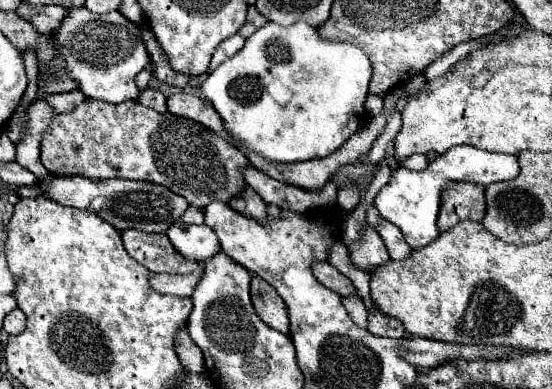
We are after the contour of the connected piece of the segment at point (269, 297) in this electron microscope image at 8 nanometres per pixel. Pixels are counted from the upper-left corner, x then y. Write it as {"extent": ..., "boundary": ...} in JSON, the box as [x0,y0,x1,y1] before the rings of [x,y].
{"extent":[251,275,289,335],"boundary":[[[253,275],[251,279],[251,301],[255,313],[263,323],[281,331],[283,335],[289,335],[289,315],[285,303],[277,295],[275,287],[271,287],[267,281],[263,281],[257,275]]]}

